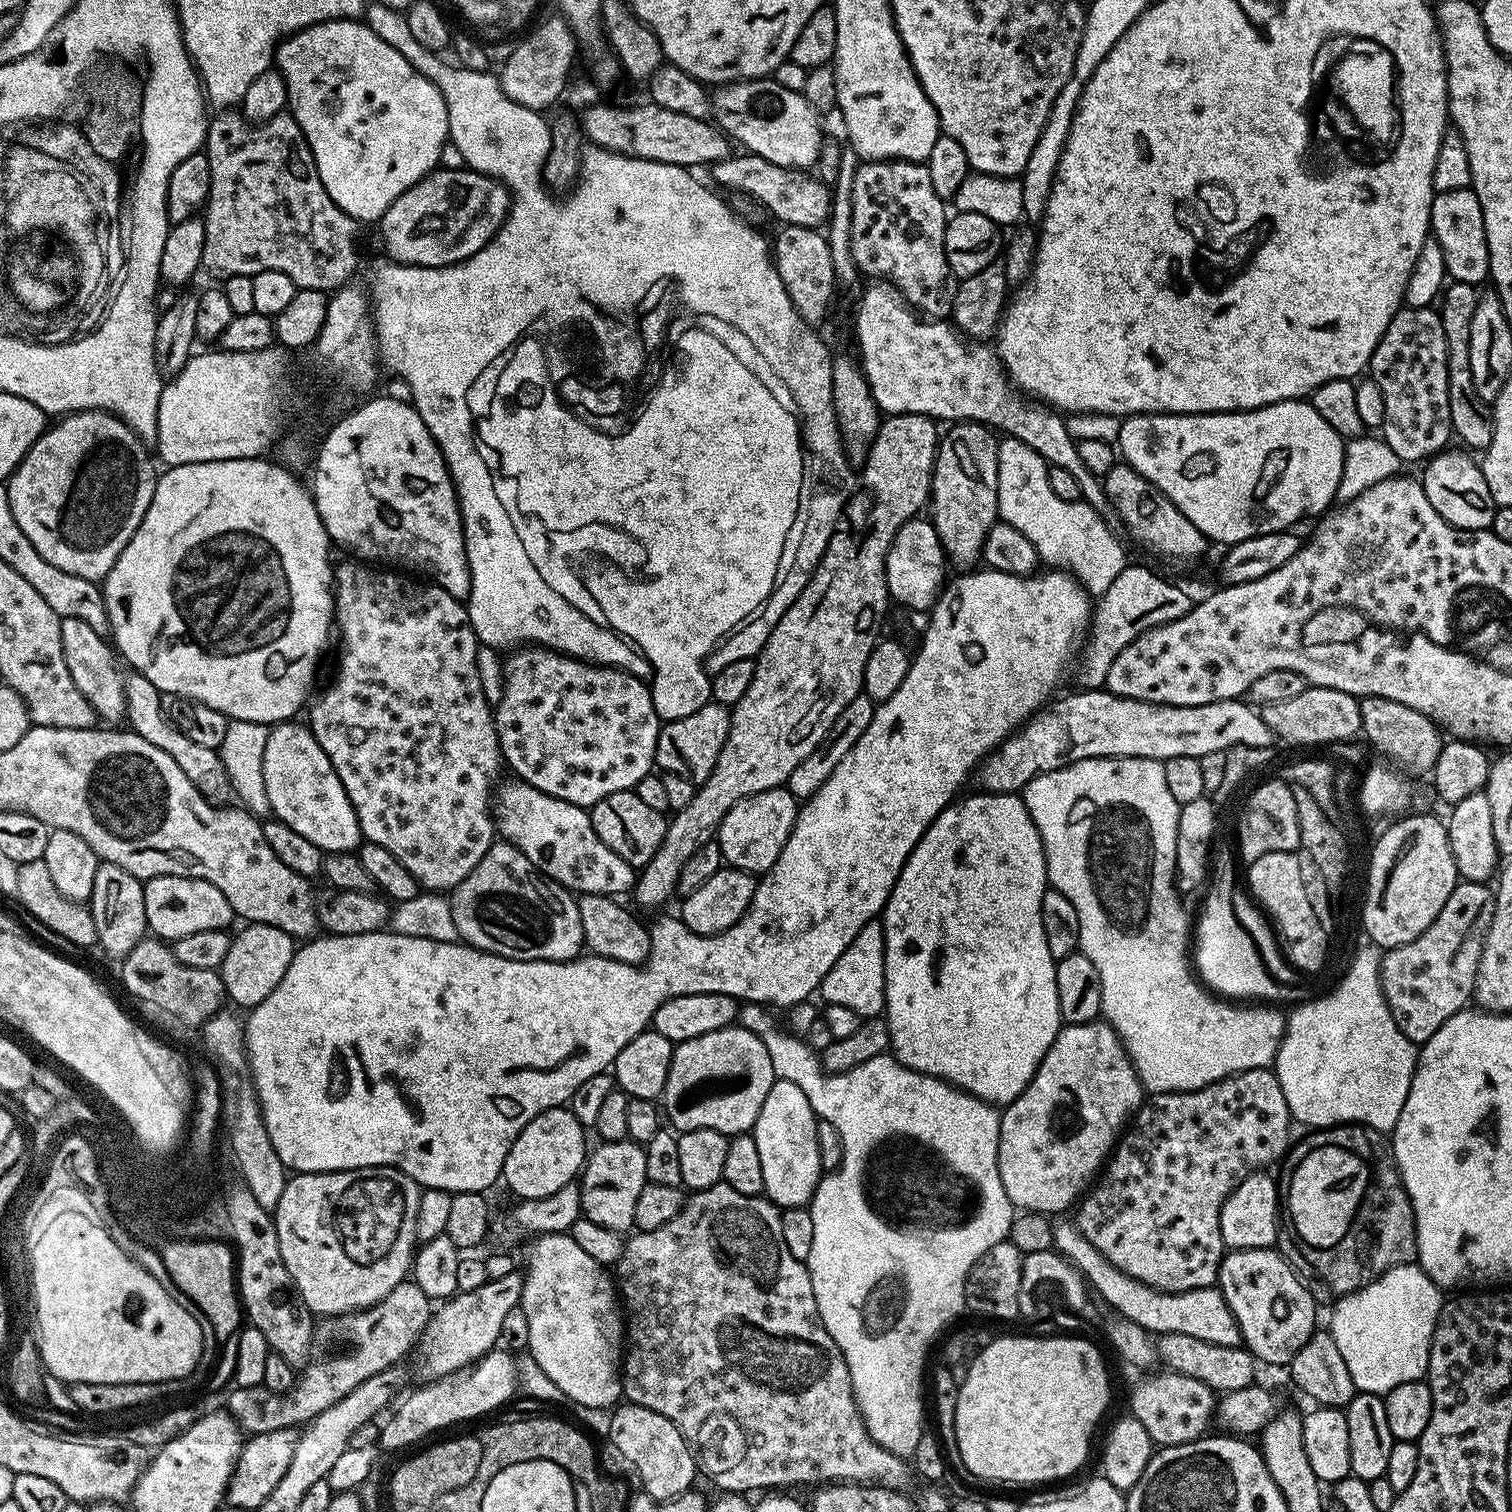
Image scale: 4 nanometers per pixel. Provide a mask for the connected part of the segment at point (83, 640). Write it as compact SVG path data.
M82 618L61 619L60 633L62 634L62 654L66 658L66 670L70 670L70 678L74 678L74 684L78 686L78 690L82 690L82 694L92 703L93 708L103 719L105 716L108 720L123 721L128 710L128 699L124 693L126 676L125 673L120 673L120 668L116 665L118 656L113 645L105 637L99 636L87 622L82 622Z

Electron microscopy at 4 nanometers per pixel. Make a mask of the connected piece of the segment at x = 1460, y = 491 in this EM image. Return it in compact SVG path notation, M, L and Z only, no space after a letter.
M1452 451L1438 452L1427 461L1428 469L1422 475L1426 498L1430 498L1430 506L1456 528L1464 528L1467 532L1491 529L1498 505L1490 494L1490 486L1486 486L1484 469L1467 456L1467 451Z

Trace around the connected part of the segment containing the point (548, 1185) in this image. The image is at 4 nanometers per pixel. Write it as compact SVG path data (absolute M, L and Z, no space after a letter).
M567 1107L548 1108L542 1114L538 1114L521 1130L516 1141L510 1146L502 1173L503 1183L508 1183L509 1190L520 1200L541 1200L562 1190L562 1186L573 1183L581 1175L586 1163L584 1132L585 1125L580 1124L576 1115Z

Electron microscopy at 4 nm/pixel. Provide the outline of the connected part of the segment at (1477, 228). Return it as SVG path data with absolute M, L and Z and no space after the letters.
M1471 186L1467 188L1459 188L1458 190L1446 190L1445 192L1436 192L1432 198L1432 205L1430 206L1430 232L1436 239L1438 244L1442 246L1443 257L1446 258L1446 270L1449 277L1457 284L1474 284L1477 286L1483 285L1483 280L1487 281L1490 276L1490 250L1486 242L1486 222L1482 218L1482 202L1478 202L1478 194Z

